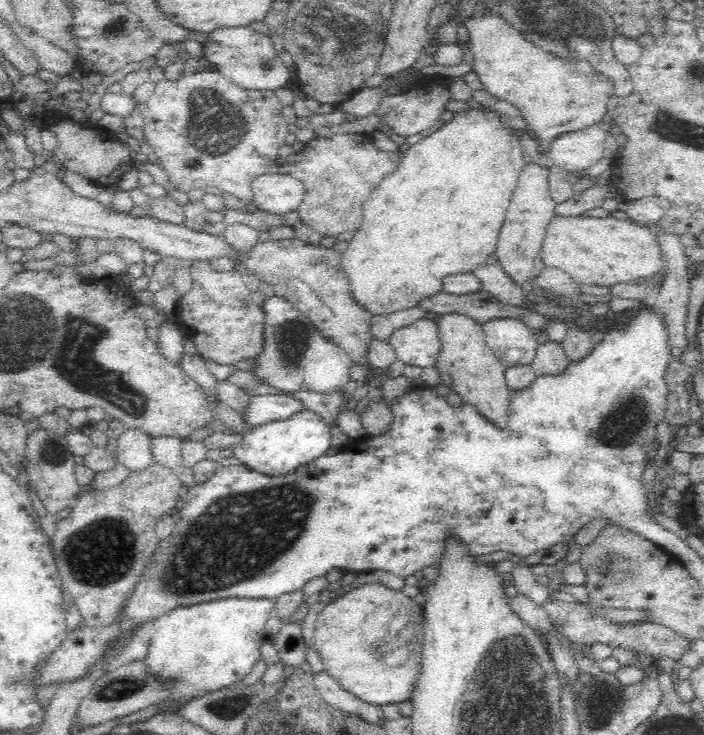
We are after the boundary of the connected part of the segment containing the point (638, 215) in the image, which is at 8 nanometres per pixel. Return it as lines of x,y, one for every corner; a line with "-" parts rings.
644,196
636,200
625,199
627,215
640,225
659,222
675,204
663,196

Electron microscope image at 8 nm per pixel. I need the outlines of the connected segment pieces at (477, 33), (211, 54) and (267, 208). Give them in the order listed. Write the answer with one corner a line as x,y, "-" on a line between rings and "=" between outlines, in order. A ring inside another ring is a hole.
475,13
465,26
469,29
469,44
475,59
472,70
492,96
506,100
518,109
527,124
527,132
536,140
534,145
538,148
538,154
544,160
552,142
560,135
602,122
616,90
609,74
585,58
580,60
580,57
572,56
566,60
544,52
498,17
482,17
=
244,25
236,28
217,28
211,32
209,39
203,44
206,58
217,66
217,70
224,73
232,82
246,90
272,91
286,88
290,82
295,82
296,74
292,66
286,64
278,57
279,50
274,47
271,36
266,36
252,27
=
284,170
256,176
252,188
252,202
260,212
275,216
296,211
306,192
303,183

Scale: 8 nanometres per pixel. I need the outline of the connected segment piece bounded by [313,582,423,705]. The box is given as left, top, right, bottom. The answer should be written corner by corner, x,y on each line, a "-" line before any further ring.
370,582
367,584
354,583
352,588
343,596
336,600
329,600
323,603
318,612
314,626
315,646
318,656
320,656
324,672
331,676
344,690
355,694
358,698
368,704
398,704
409,700
416,688
422,666
421,654
414,656
414,668
410,666
400,666
400,668
388,668
370,652
366,650
354,650
352,646
362,640
360,638
360,626
364,618
378,608
382,602
404,602
412,606
412,598
404,595
401,590
388,588
382,582

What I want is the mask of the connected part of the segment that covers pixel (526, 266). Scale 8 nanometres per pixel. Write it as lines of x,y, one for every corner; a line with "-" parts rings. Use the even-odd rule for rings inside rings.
524,162
498,234
494,253
502,268
518,282
524,283
536,272
533,262
541,254
548,225
553,221
557,202
551,197
550,175
551,168
548,164
544,166
538,162

